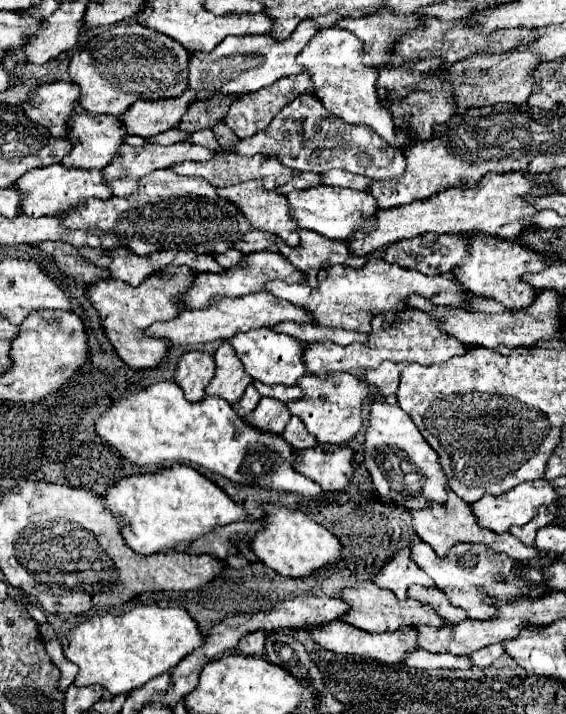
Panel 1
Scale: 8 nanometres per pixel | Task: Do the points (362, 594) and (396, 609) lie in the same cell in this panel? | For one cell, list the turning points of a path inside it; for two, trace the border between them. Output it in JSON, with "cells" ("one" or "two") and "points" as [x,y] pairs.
{"cells":"one","points":[[385,600]]}

